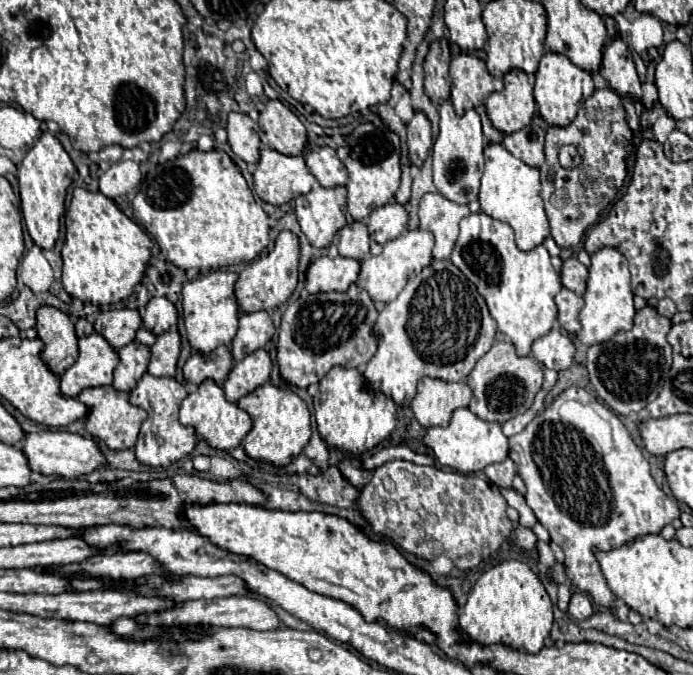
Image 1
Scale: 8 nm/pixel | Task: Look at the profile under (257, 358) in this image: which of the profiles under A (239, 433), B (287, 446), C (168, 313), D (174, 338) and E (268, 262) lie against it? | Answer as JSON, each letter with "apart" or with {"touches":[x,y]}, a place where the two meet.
{"A":{"touches":[226,396]},"B":{"touches":[252,390]},"C":"apart","D":"apart","E":"apart"}

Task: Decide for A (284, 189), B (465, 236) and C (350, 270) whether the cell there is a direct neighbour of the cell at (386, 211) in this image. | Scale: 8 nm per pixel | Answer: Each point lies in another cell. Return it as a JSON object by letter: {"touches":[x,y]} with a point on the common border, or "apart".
{"A":"apart","B":"apart","C":"apart"}

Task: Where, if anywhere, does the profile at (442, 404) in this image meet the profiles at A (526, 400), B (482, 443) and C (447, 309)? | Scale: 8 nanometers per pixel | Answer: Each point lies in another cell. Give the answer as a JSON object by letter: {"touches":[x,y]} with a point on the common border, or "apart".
{"A":{"touches":[472,392]},"B":{"touches":[450,419]},"C":{"touches":[436,378]}}

